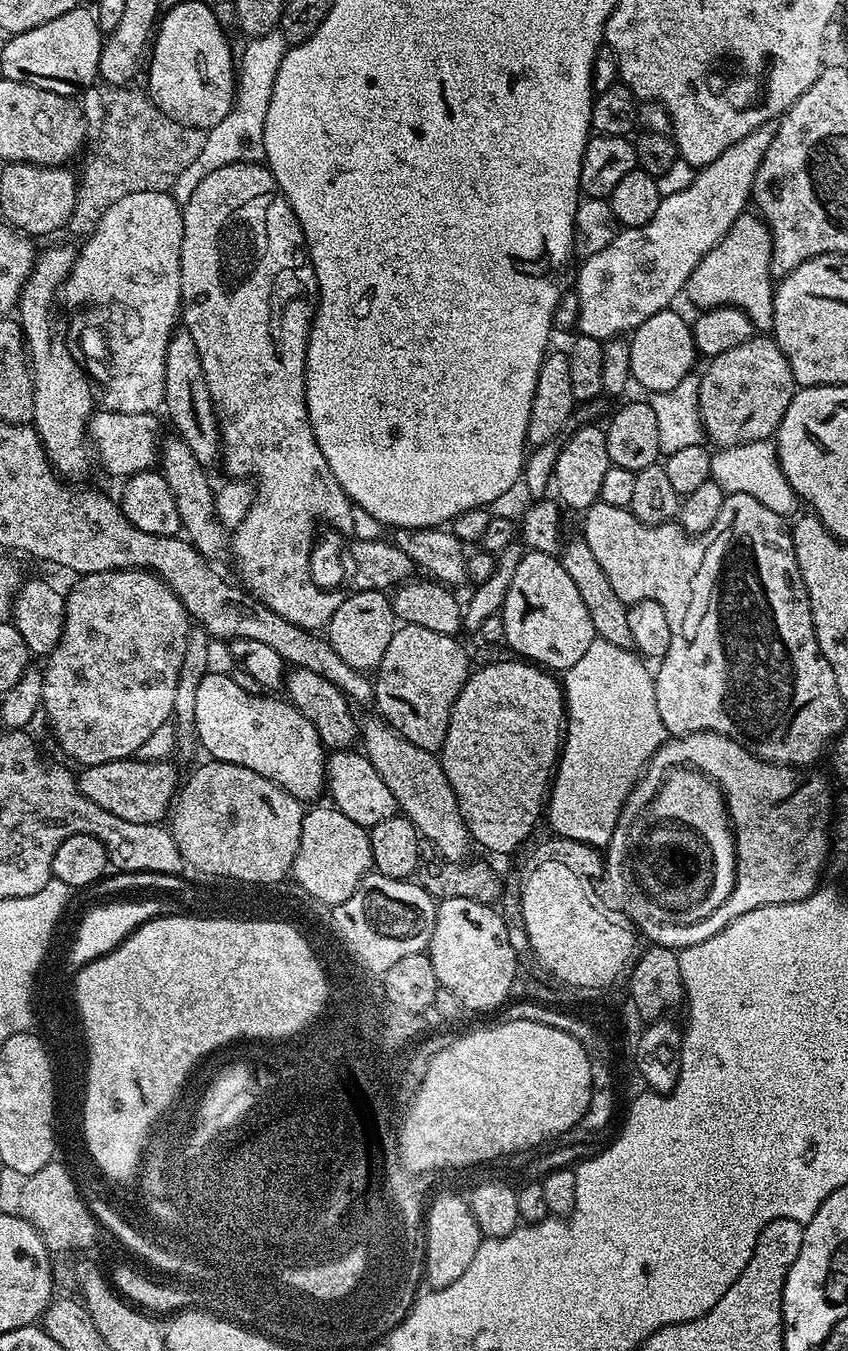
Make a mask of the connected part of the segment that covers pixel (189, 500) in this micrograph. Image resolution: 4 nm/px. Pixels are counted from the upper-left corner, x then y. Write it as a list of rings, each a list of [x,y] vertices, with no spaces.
[[[172,438],[165,444],[163,441],[159,445],[158,471],[164,476],[166,485],[174,496],[183,535],[203,554],[205,560],[216,562],[223,552],[225,555],[229,551],[230,536],[216,518],[214,484],[208,481],[209,473],[200,465],[198,458],[190,454],[190,446],[186,446],[186,442],[178,438]]]

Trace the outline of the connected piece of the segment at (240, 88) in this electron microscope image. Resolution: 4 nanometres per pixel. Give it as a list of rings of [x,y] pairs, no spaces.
[[[280,31],[267,32],[261,36],[253,36],[247,41],[244,53],[238,56],[238,75],[236,76],[236,95],[230,114],[218,122],[218,126],[207,129],[204,138],[204,149],[174,182],[170,190],[182,206],[194,194],[198,182],[206,178],[206,174],[214,174],[214,170],[222,170],[222,166],[231,164],[247,164],[264,160],[264,127],[266,126],[266,110],[270,106],[270,94],[274,90],[274,78],[278,78],[278,66],[282,66],[282,58],[290,47],[288,39]]]

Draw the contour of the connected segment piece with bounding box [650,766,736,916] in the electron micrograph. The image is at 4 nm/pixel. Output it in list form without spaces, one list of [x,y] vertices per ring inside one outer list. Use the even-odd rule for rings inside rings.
[[[681,766],[669,771],[665,776],[664,784],[652,799],[650,812],[660,819],[657,821],[675,822],[680,826],[687,826],[704,839],[708,856],[712,859],[712,882],[704,892],[704,899],[698,905],[698,912],[700,916],[710,914],[718,905],[726,902],[736,884],[736,842],[732,835],[732,825],[723,794],[716,783],[708,779],[704,773]]]

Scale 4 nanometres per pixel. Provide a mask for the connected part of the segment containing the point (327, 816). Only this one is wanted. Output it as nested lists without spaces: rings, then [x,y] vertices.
[[[320,806],[311,807],[314,809],[311,810],[310,808],[304,815],[302,822],[302,834],[300,835],[299,838],[298,854],[295,855],[292,876],[293,879],[295,880],[295,883],[300,885],[303,890],[308,892],[308,894],[312,895],[312,897],[318,899],[327,906],[333,908],[336,907],[337,904],[341,904],[342,902],[350,898],[350,895],[353,894],[354,890],[357,889],[357,886],[359,886],[361,881],[364,880],[364,877],[367,876],[368,873],[373,869],[372,867],[373,851],[370,850],[370,842],[367,829],[358,826],[356,822],[351,821],[350,818],[342,814],[334,806],[327,806],[328,808],[316,808],[316,807]]]

